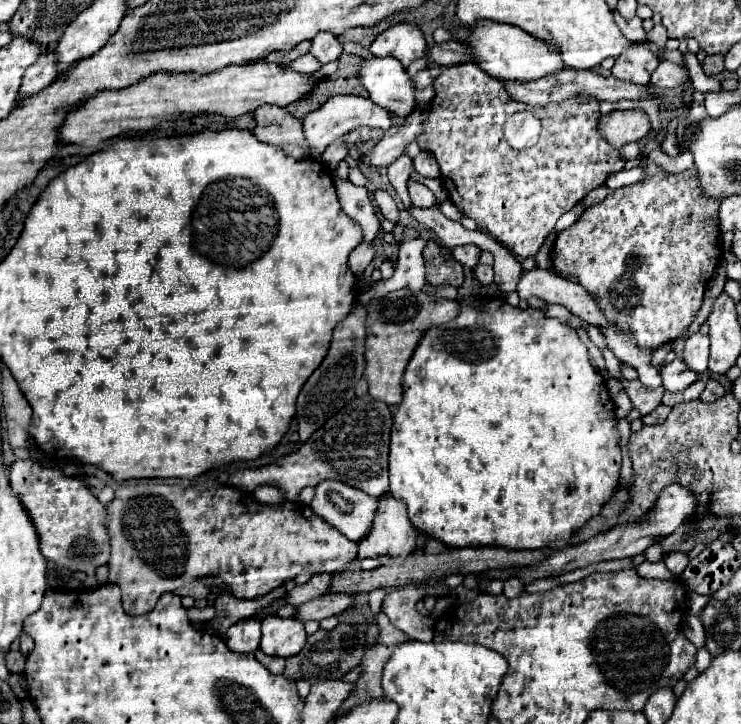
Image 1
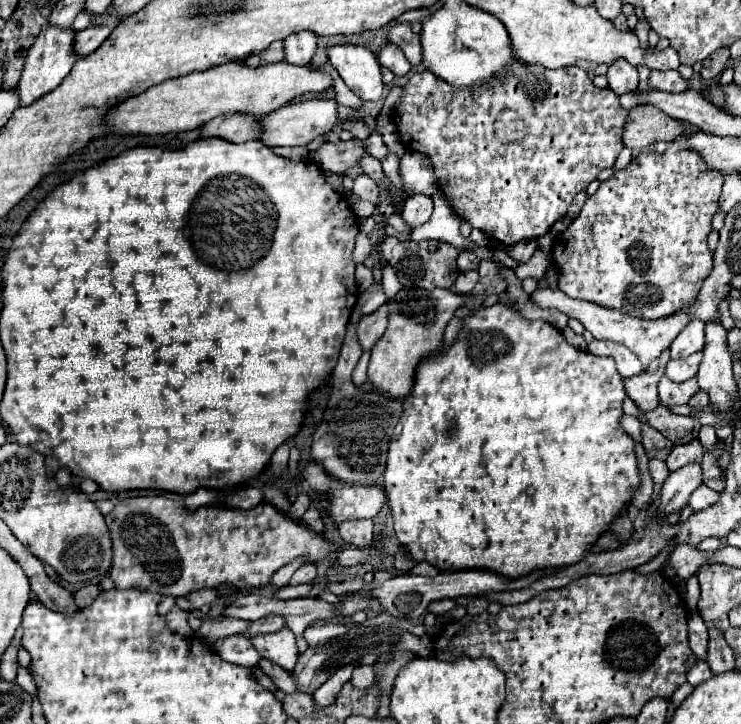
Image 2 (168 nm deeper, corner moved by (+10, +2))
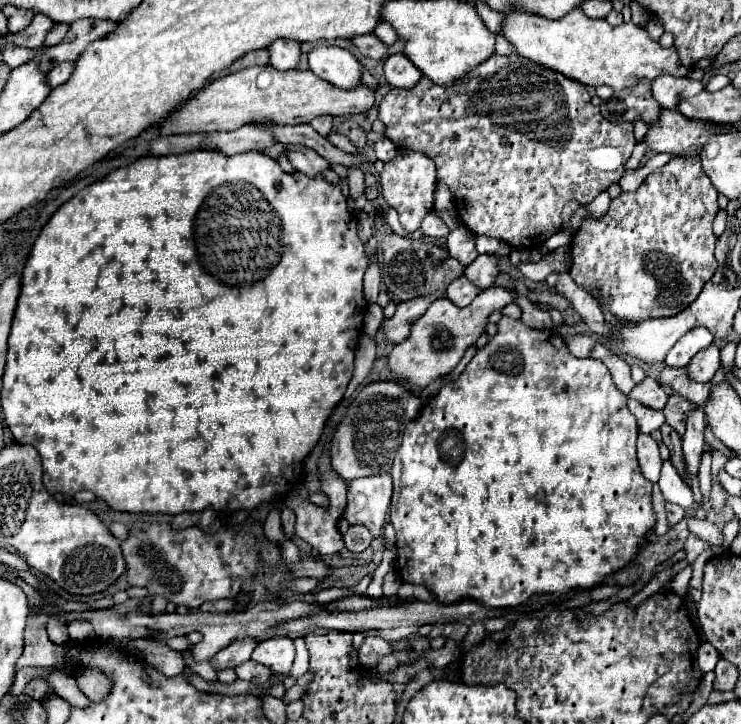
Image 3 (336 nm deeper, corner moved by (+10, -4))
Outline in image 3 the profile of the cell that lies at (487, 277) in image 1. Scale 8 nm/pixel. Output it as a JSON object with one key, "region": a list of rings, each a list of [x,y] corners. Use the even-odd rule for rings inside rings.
{"region":[[[460,276],[454,284],[450,284],[446,296],[448,296],[456,306],[466,306],[472,298],[476,298],[478,292],[480,292],[478,286],[470,284],[470,280],[466,280],[464,276]]]}

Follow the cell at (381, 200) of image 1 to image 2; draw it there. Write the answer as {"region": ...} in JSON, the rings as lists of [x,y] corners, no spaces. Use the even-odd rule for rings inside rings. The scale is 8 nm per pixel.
{"region":[[[360,174],[360,176],[354,180],[352,192],[354,192],[360,200],[370,200],[370,202],[378,204],[378,186],[376,186],[376,182],[372,182],[372,178],[368,178],[366,174]]]}

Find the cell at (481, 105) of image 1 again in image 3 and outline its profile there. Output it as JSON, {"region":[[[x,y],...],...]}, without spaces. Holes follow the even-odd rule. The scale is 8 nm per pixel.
{"region":[[[516,54],[510,56],[492,56],[492,60],[486,60],[484,64],[480,64],[480,68],[476,68],[476,72],[470,72],[464,80],[460,80],[460,84],[456,84],[456,88],[440,88],[436,84],[432,84],[432,80],[428,80],[426,76],[422,76],[418,80],[416,86],[402,90],[390,90],[384,100],[378,106],[380,110],[380,120],[386,124],[386,138],[390,138],[398,148],[404,150],[418,150],[422,154],[426,154],[430,160],[434,160],[436,164],[436,180],[440,184],[446,184],[450,188],[450,192],[454,194],[456,200],[456,214],[460,216],[462,224],[466,228],[470,228],[476,236],[490,236],[490,238],[498,238],[504,240],[508,244],[512,244],[512,248],[528,248],[534,250],[538,246],[542,246],[552,234],[556,234],[562,228],[562,208],[566,202],[570,200],[578,200],[580,204],[588,204],[592,202],[602,190],[606,190],[612,182],[618,182],[624,174],[624,162],[630,158],[634,146],[636,146],[636,138],[634,138],[634,126],[630,122],[610,122],[602,116],[600,108],[594,106],[590,102],[590,94],[586,90],[584,84],[548,70],[540,64],[532,64],[530,60],[524,60]]]}

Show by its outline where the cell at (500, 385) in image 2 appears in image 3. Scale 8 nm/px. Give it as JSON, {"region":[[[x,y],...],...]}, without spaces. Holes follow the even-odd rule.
{"region":[[[502,316],[496,328],[496,334],[486,346],[478,348],[464,372],[456,380],[446,382],[438,396],[422,408],[420,416],[406,426],[402,446],[398,448],[390,470],[394,480],[390,522],[398,536],[396,568],[402,580],[428,586],[442,604],[452,604],[470,596],[490,608],[514,608],[538,592],[562,596],[574,588],[594,588],[596,582],[602,584],[612,572],[636,556],[644,534],[654,526],[654,512],[650,504],[652,482],[644,478],[636,458],[636,418],[628,410],[628,398],[614,384],[606,364],[594,358],[576,358],[568,350],[558,350],[552,342],[554,334],[550,330],[528,328],[522,320]]]}

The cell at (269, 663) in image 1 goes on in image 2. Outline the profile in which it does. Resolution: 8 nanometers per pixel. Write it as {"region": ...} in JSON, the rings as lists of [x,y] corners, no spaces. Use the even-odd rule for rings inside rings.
{"region":[[[262,660],[258,666],[264,670],[266,676],[270,676],[274,680],[274,684],[278,686],[278,690],[282,690],[286,694],[296,692],[296,684],[292,682],[292,676],[288,672],[284,672],[280,666],[276,666],[276,664],[268,662],[268,660]]]}

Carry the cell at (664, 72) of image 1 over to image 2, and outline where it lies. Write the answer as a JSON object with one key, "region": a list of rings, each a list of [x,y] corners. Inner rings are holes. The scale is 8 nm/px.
{"region":[[[668,70],[668,72],[650,72],[650,86],[660,92],[670,92],[670,94],[680,94],[688,90],[688,82],[678,74],[678,70]]]}

